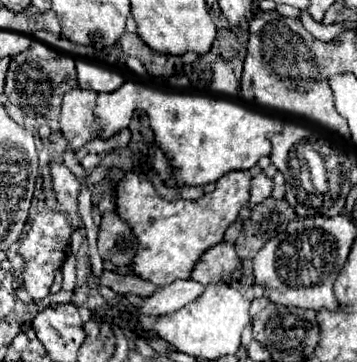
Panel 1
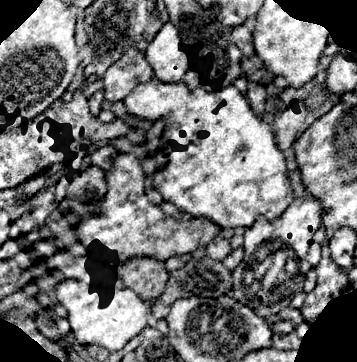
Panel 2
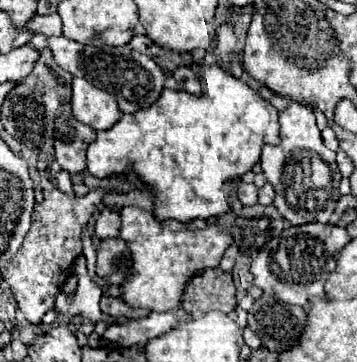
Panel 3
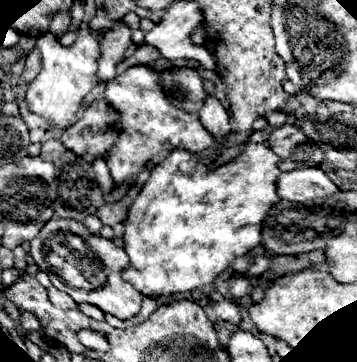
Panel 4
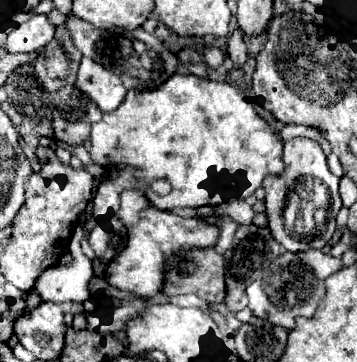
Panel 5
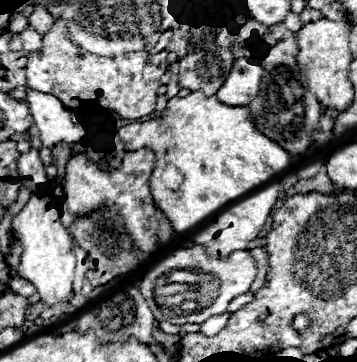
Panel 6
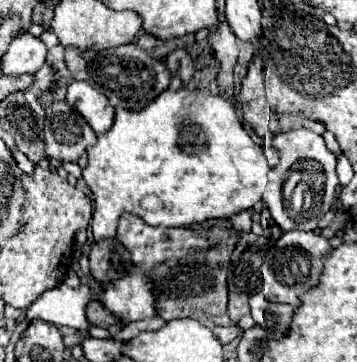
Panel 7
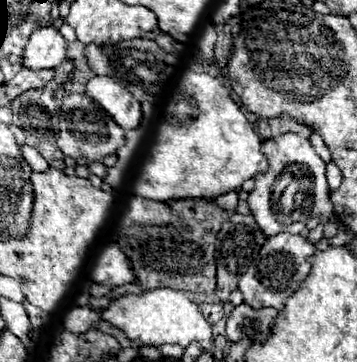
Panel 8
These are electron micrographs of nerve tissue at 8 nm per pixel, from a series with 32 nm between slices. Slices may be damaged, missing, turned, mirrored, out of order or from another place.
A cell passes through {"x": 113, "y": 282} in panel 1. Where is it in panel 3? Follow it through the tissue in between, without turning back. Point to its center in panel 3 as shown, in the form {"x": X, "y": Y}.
{"x": 116, "y": 308}

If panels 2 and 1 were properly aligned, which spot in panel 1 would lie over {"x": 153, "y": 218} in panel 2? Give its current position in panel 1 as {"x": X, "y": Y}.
{"x": 186, "y": 213}

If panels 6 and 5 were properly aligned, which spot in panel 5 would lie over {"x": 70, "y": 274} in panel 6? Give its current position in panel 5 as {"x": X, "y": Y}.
{"x": 202, "y": 317}

